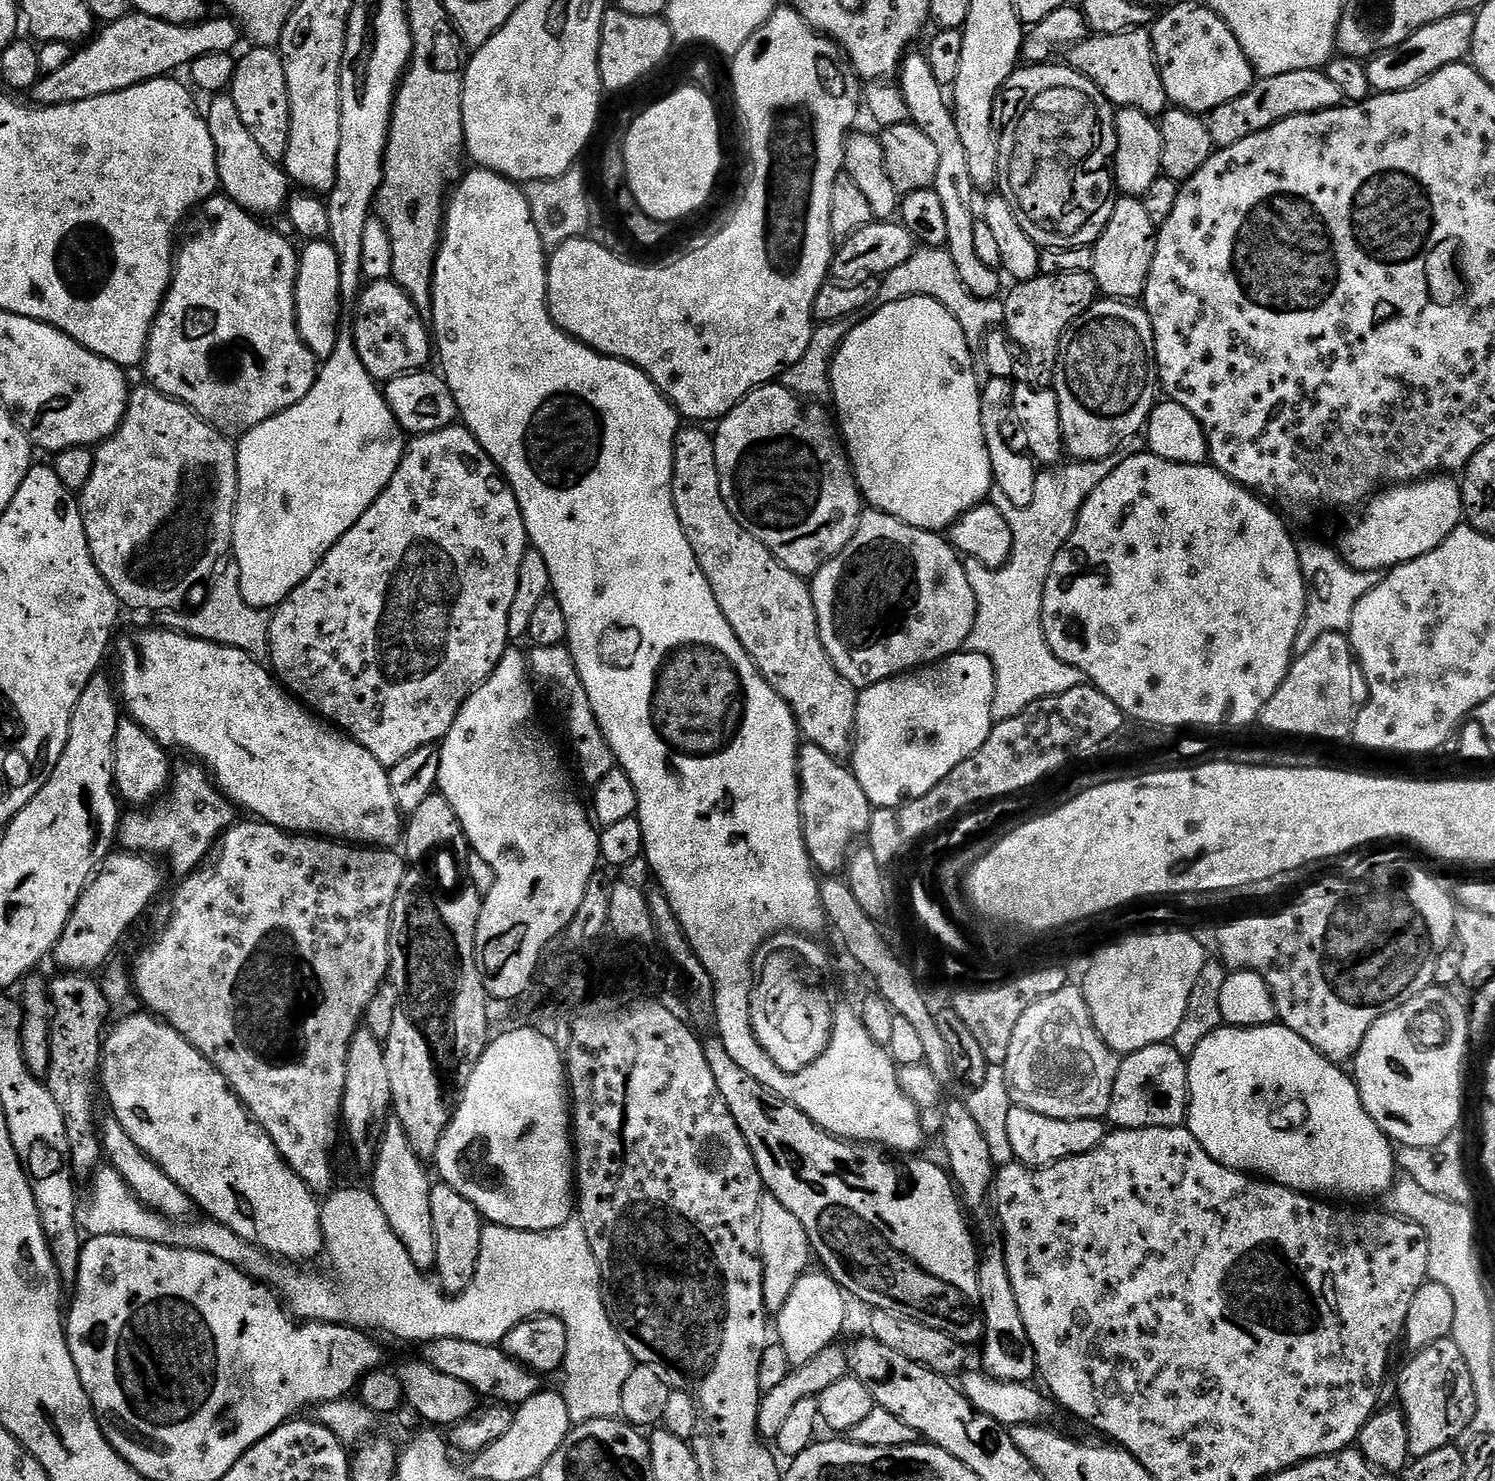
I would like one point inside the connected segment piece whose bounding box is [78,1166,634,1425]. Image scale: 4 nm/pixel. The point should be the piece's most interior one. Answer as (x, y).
(519, 1275)

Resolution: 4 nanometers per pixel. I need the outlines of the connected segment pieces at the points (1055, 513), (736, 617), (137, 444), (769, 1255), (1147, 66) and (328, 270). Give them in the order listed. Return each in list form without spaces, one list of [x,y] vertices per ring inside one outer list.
[[[1107,456],[1105,460],[1090,460],[1079,465],[1080,473],[1076,476],[1073,484],[1068,484],[1068,480],[1062,473],[1056,472],[1060,470],[1044,470],[1037,475],[1036,485],[1034,486],[1034,502],[1030,502],[1030,506],[1014,506],[1014,502],[1010,502],[1010,498],[1006,498],[1006,494],[1002,494],[1002,490],[993,487],[990,493],[990,502],[1002,514],[1002,518],[1006,518],[1006,522],[1010,526],[1010,534],[1012,535],[1012,557],[1001,566],[1001,568],[988,568],[982,562],[977,560],[964,560],[964,569],[966,570],[966,578],[970,578],[970,590],[974,590],[974,598],[976,599],[976,617],[974,618],[974,628],[970,630],[970,638],[968,639],[966,648],[969,652],[977,652],[983,656],[988,656],[994,670],[994,702],[992,703],[992,719],[993,721],[1005,720],[1006,718],[1014,718],[1014,714],[1022,714],[1022,710],[1026,710],[1026,706],[1030,706],[1034,702],[1038,702],[1042,698],[1050,698],[1054,694],[1066,694],[1066,690],[1070,690],[1074,686],[1085,683],[1086,677],[1082,670],[1078,670],[1074,666],[1070,666],[1066,662],[1062,662],[1062,658],[1058,658],[1050,650],[1050,646],[1046,642],[1046,634],[1042,626],[1042,598],[1044,597],[1044,582],[1047,580],[1054,558],[1062,550],[1062,546],[1070,538],[1070,534],[1076,525],[1076,519],[1080,516],[1080,508],[1083,506],[1088,495],[1092,493],[1095,485],[1099,484],[1105,476],[1109,476],[1118,463],[1116,456]]]
[[[681,427],[672,447],[672,497],[686,542],[690,542],[690,550],[694,550],[694,558],[698,558],[698,566],[702,566],[702,574],[706,574],[706,582],[710,582],[710,590],[714,590],[714,598],[722,614],[726,614],[726,622],[730,622],[730,630],[734,630],[738,642],[742,642],[762,678],[766,678],[766,682],[770,682],[772,689],[790,706],[801,737],[809,744],[822,746],[822,750],[834,759],[847,761],[856,735],[858,690],[838,674],[834,662],[830,662],[830,654],[826,654],[826,646],[822,646],[809,581],[775,560],[771,550],[762,546],[762,542],[758,542],[758,538],[754,538],[754,534],[750,534],[750,530],[743,528],[734,514],[730,514],[730,506],[726,506],[722,498],[722,482],[718,478],[716,441],[711,431],[703,432],[700,428],[703,427]]]
[[[143,386],[133,387],[128,397],[128,409],[118,426],[118,430],[109,440],[104,441],[95,449],[94,471],[90,474],[90,482],[86,482],[83,492],[79,493],[80,513],[86,526],[86,538],[90,546],[90,554],[102,574],[102,578],[110,586],[117,600],[125,609],[141,608],[144,612],[155,614],[176,610],[192,592],[195,584],[209,579],[220,567],[222,561],[229,555],[232,547],[232,531],[236,517],[236,491],[240,489],[240,479],[236,469],[236,449],[233,441],[208,424],[197,412],[187,408],[178,400],[165,396],[157,388]]]
[[[761,1196],[759,1204],[760,1261],[762,1262],[762,1298],[764,1309],[769,1314],[775,1314],[786,1306],[786,1298],[790,1298],[798,1278],[809,1271],[808,1259],[813,1259],[812,1244],[806,1238],[806,1230],[802,1222],[782,1206],[773,1196]]]
[[[1131,28],[1129,32],[1113,36],[1089,35],[1067,49],[1067,67],[1080,72],[1117,109],[1133,108],[1153,118],[1164,115],[1169,107],[1166,86],[1162,86],[1162,74],[1158,74],[1152,34],[1148,28]]]
[[[307,241],[303,247],[298,254],[299,270],[296,275],[296,321],[307,348],[323,362],[333,353],[342,326],[340,312],[344,310],[344,306],[340,299],[341,268],[331,241]]]

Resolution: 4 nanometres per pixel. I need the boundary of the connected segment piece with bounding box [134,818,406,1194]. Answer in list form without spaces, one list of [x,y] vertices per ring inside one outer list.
[[[248,821],[237,822],[224,833],[218,844],[220,861],[207,876],[198,870],[183,879],[176,897],[172,900],[172,917],[160,932],[157,940],[152,940],[144,948],[144,953],[136,960],[134,971],[134,992],[144,999],[149,1013],[163,1020],[190,1046],[194,1046],[226,1078],[236,1097],[241,1100],[253,1120],[274,1142],[278,1154],[306,1182],[306,1186],[317,1194],[333,1191],[332,1151],[336,1148],[336,1132],[342,1128],[342,1105],[346,1090],[346,1062],[350,1054],[350,1042],[357,1028],[361,1027],[362,1017],[370,1006],[370,998],[389,979],[390,973],[390,922],[394,910],[394,898],[398,886],[402,886],[406,861],[399,851],[384,846],[353,846],[348,842],[337,842],[331,838],[317,838],[312,834],[283,832],[273,824]]]

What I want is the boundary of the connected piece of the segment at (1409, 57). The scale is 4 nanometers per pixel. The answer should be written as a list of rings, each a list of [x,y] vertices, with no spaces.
[[[1459,12],[1442,18],[1430,26],[1422,26],[1422,30],[1410,34],[1406,42],[1371,57],[1366,67],[1373,93],[1410,90],[1433,76],[1438,70],[1461,63],[1471,53],[1475,25],[1476,18],[1473,13]]]

